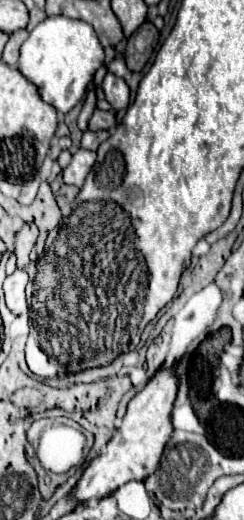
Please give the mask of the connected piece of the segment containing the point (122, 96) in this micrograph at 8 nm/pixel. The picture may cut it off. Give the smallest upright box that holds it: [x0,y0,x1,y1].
[102,73,130,111]

